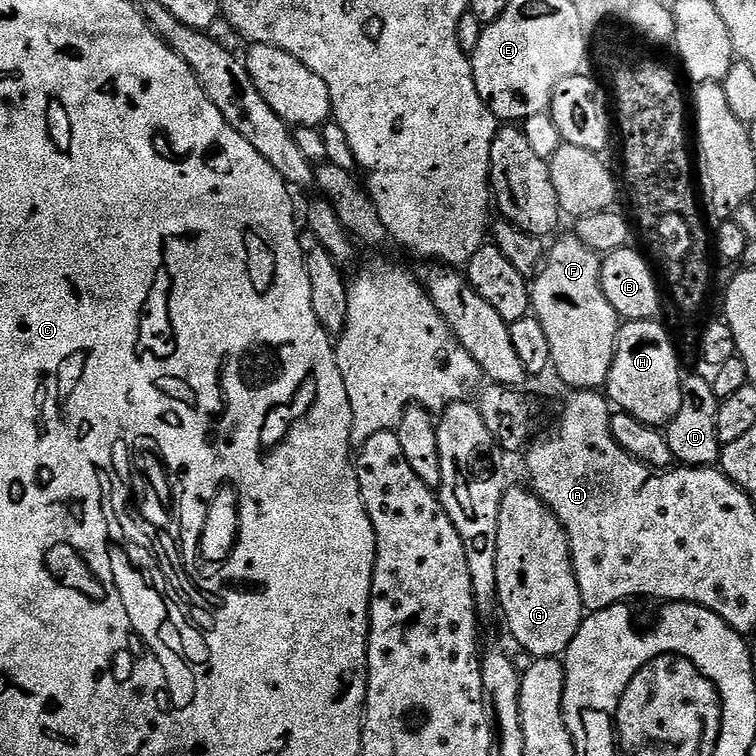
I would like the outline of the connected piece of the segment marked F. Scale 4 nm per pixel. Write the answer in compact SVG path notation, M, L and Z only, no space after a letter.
M574 234L564 236L546 252L546 263L531 281L531 311L542 322L546 338L550 342L552 368L560 375L560 380L572 390L600 390L607 385L610 366L616 353L616 336L620 333L620 315L606 302L606 294L600 281L601 257L591 252Z

